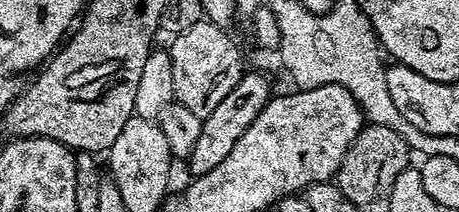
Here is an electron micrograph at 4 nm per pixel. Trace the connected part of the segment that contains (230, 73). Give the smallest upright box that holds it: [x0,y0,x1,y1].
[169,19,245,118]

